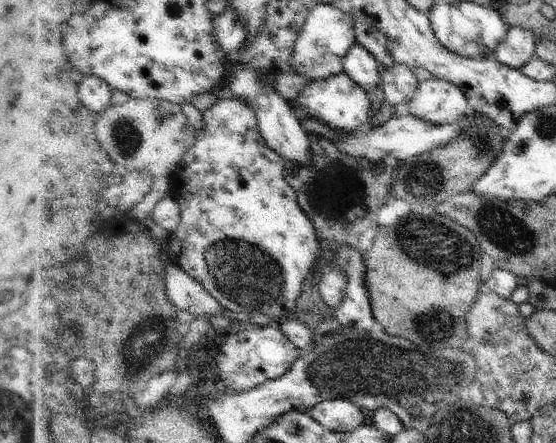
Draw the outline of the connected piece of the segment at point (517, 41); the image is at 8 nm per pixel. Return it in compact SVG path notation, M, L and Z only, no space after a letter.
M511 26L505 43L497 47L496 58L507 67L521 72L521 69L536 56L538 44L539 38L532 31Z

